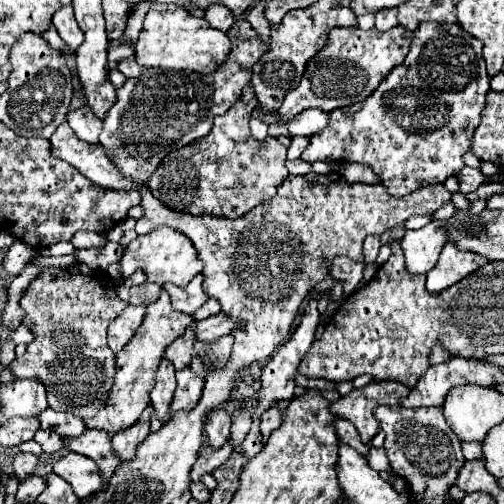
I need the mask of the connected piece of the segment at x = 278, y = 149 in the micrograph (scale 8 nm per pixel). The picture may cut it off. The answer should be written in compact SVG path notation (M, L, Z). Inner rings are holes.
M245 85L243 97L237 101L237 105L233 105L225 115L215 117L215 123L213 123L213 129L209 131L209 135L205 135L203 139L197 139L195 143L191 143L179 151L169 153L161 161L161 165L157 167L157 171L153 173L153 177L149 181L151 193L169 209L189 211L191 215L215 215L215 217L227 217L227 219L241 217L249 209L269 201L275 195L281 181L289 175L289 171L285 167L287 147L283 147L279 141L255 141L251 137L249 119L251 119L253 107L257 107L255 91L251 85Z

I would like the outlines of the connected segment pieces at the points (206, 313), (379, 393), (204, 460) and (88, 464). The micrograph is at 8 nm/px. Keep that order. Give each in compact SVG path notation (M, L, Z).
M209 299L197 313L195 313L195 319L197 321L201 321L201 319L207 319L207 317L211 317L211 315L217 315L217 313L221 313L221 305L217 303L217 299Z
M371 381L363 389L353 389L349 395L339 397L331 403L329 411L335 417L347 419L359 431L359 437L365 445L371 445L371 439L379 431L379 423L373 417L373 411L379 405L397 405L405 395L405 387L397 381Z
M227 439L219 449L205 445L205 447L201 449L197 461L195 461L193 467L191 467L191 481L199 481L201 475L211 473L211 471L217 469L219 465L223 465L225 459L229 459L231 451L233 451L233 443L231 443L231 439Z
M67 453L59 461L53 463L53 473L63 477L75 491L75 495L85 497L101 489L101 475L97 469L97 463L93 459L87 459L85 455Z

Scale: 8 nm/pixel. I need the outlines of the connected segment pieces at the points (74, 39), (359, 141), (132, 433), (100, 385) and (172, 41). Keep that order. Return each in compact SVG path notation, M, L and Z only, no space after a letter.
M65 5L53 13L53 25L57 27L61 39L67 45L67 51L75 51L83 43L83 31L79 29L73 17L73 5Z
M421 23L413 31L407 61L395 67L387 79L383 79L377 91L369 95L369 99L329 113L329 125L311 137L311 143L303 151L301 159L307 163L333 159L369 165L389 195L395 197L403 197L425 185L445 183L447 177L457 175L465 167L463 155L471 149L471 139L479 127L479 117L485 107L485 95L489 93L489 75L485 71L481 47L483 43L473 39L473 35L459 25Z
M147 407L147 409L143 411L143 415L141 415L141 419L139 419L137 425L119 431L119 433L113 437L111 445L113 445L113 451L115 451L115 455L119 457L119 461L129 461L129 459L133 459L135 449L137 449L137 443L143 443L143 439L147 439L147 435L149 435L149 415L151 415L151 411L153 411L153 407Z
M73 265L65 269L43 269L41 275L27 287L29 291L21 297L21 307L27 311L23 325L27 325L35 341L27 345L27 351L21 359L15 359L9 369L15 379L35 379L39 377L47 387L49 407L55 411L67 411L81 419L93 417L105 403L109 389L115 377L115 355L107 345L107 327L109 323L127 307L115 291L115 281L101 269L89 269L87 265Z
M153 3L135 43L135 61L141 67L191 69L197 73L209 73L225 61L229 49L231 43L225 37L225 33L209 27L209 23L203 17L193 17L175 3Z

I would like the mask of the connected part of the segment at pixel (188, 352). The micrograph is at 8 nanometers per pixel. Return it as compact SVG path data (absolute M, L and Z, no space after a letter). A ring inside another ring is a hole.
M195 321L187 327L187 331L179 339L175 339L175 343L169 345L169 351L165 351L165 359L173 361L173 365L175 365L177 371L183 369L183 367L187 367L189 361L191 361L193 341L195 341L193 339L193 327L195 327Z

